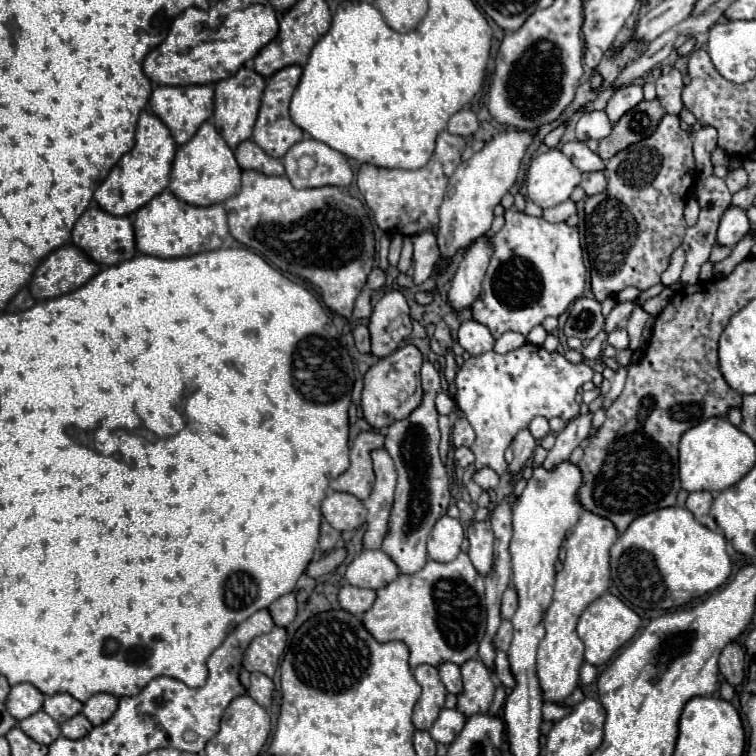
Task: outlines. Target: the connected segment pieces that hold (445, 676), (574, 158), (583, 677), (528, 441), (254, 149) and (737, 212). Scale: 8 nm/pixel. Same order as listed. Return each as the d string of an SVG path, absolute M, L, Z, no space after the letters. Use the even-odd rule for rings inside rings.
M445 662L439 666L439 676L443 686L447 688L447 692L451 694L459 694L463 690L463 682L461 682L461 672L459 666L453 662Z
M577 140L565 142L565 144L559 146L559 150L561 150L581 172L591 172L591 170L603 170L603 168L605 168L603 160L601 160L595 152L591 152L591 150L587 148L587 144L583 144L583 142L577 142Z
M585 662L585 664L581 666L581 670L579 670L579 680L581 680L581 686L589 686L595 678L597 678L597 668Z
M529 428L521 430L521 432L515 436L515 440L511 442L511 448L513 448L515 458L513 458L513 462L509 464L509 468L511 468L513 472L519 472L519 470L527 464L527 460L533 456L535 446L537 446L537 440L531 436Z
M245 140L235 148L235 158L243 170L259 170L269 176L281 176L283 174L283 162L279 158L267 156L253 140Z
M729 206L721 218L717 242L723 246L735 246L751 228L751 222L747 218L747 212L739 206Z

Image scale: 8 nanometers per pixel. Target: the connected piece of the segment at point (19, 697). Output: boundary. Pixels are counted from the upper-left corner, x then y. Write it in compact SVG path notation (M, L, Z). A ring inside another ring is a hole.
M15 684L11 686L5 706L15 720L23 720L39 712L43 708L43 700L45 696L33 684Z

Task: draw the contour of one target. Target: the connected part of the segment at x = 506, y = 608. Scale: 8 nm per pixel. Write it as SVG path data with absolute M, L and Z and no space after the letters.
M507 588L507 590L505 590L505 594L503 594L501 616L503 616L505 620L509 620L509 618L515 614L517 606L519 606L519 602L517 602L517 592L515 592L515 588Z

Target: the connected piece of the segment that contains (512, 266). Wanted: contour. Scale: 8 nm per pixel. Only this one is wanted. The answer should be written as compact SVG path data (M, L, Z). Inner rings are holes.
M505 210L505 224L493 236L493 256L481 294L471 304L473 320L485 324L495 338L513 330L523 336L547 316L561 316L585 288L585 264L577 226L547 222L525 212Z

